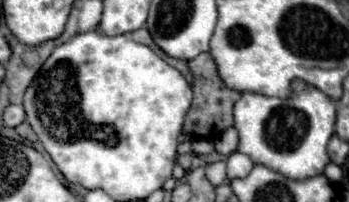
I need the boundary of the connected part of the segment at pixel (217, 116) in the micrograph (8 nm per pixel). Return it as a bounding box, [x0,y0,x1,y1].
[185,53,241,141]

